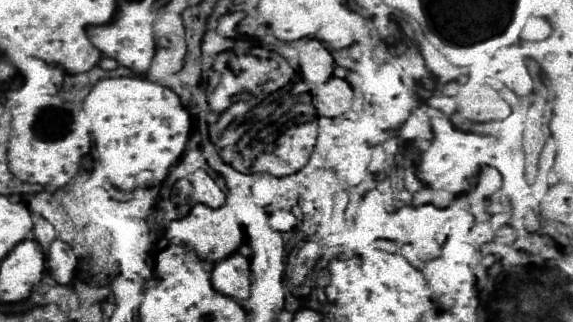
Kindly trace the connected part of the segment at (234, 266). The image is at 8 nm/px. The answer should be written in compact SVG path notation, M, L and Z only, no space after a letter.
M234 254L218 262L212 270L212 286L220 294L236 300L246 300L250 296L250 266L242 254Z

